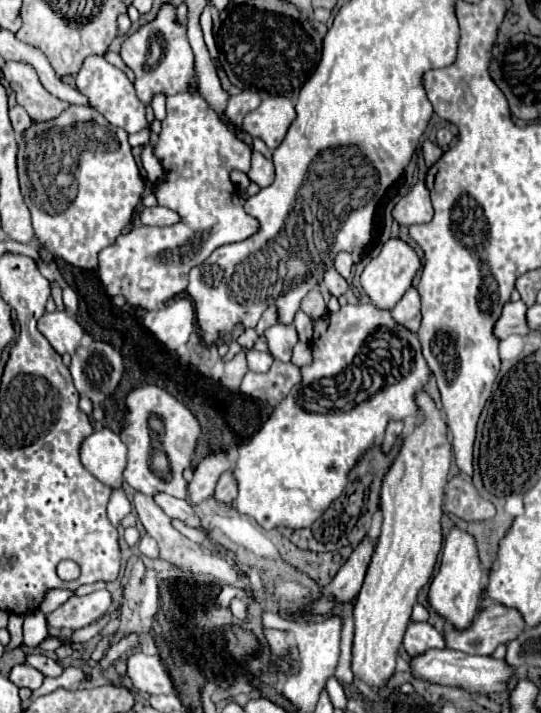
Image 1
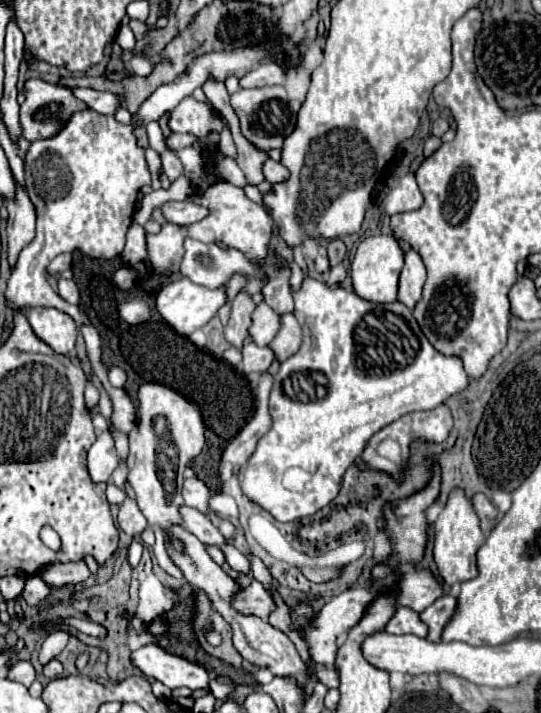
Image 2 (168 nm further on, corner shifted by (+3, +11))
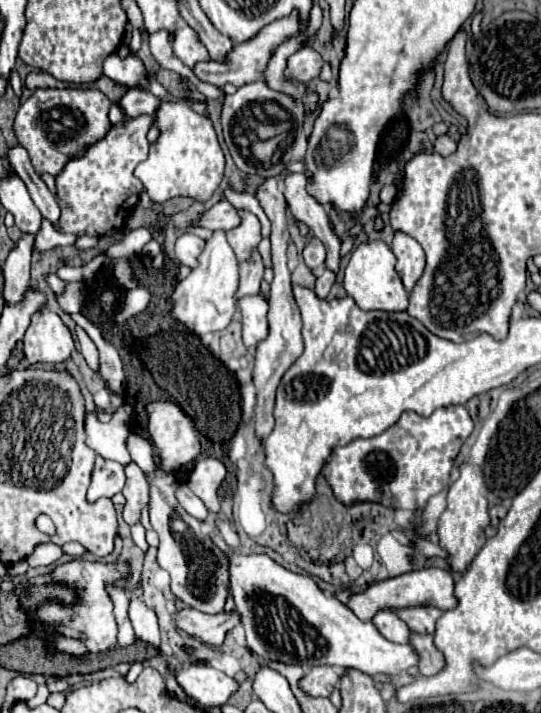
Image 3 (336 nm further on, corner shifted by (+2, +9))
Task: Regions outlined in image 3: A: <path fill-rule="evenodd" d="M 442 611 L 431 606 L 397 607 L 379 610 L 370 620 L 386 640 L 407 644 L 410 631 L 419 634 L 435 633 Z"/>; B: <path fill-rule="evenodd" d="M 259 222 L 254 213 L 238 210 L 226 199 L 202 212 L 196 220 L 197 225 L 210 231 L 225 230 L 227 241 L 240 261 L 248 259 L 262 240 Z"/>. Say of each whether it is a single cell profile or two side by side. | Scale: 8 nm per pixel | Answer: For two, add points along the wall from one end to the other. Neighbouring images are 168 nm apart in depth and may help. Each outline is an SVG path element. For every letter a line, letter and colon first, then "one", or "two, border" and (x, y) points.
A: two, border (391, 608), (401, 620), (410, 630)
B: two, border (238, 210), (240, 223), (235, 228), (226, 231)

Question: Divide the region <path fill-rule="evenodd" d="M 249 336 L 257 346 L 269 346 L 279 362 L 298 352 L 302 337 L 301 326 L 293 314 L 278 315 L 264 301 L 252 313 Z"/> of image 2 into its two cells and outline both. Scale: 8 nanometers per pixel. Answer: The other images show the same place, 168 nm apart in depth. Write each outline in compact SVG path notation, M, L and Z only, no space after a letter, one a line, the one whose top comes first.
M265 302L256 305L252 313L249 336L257 346L269 346L282 326L281 315L276 314Z
M293 314L281 315L282 326L269 347L274 351L275 359L284 362L298 352L301 346L301 326Z

